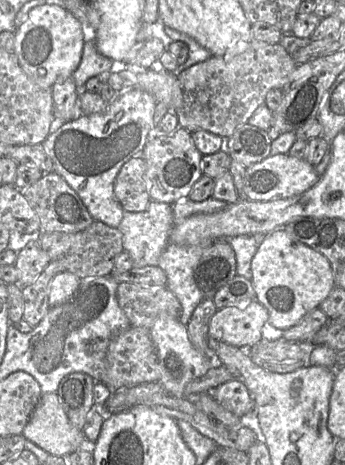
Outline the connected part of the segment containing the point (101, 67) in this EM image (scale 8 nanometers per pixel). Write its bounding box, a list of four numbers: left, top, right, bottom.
[73,41,113,96]

